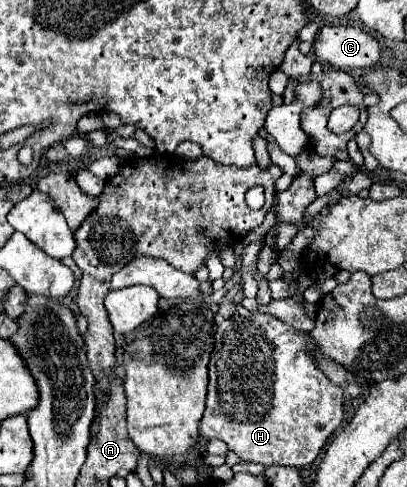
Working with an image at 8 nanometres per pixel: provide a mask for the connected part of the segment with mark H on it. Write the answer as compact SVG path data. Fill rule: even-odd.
M252 311L248 317L236 313L226 319L216 331L208 375L210 383L206 411L200 419L200 437L204 441L222 439L230 451L234 451L244 461L262 463L266 467L306 467L318 457L320 449L342 423L344 387L332 385L332 381L328 381L328 377L324 377L324 373L318 369L312 357L308 335L294 329L276 315Z

